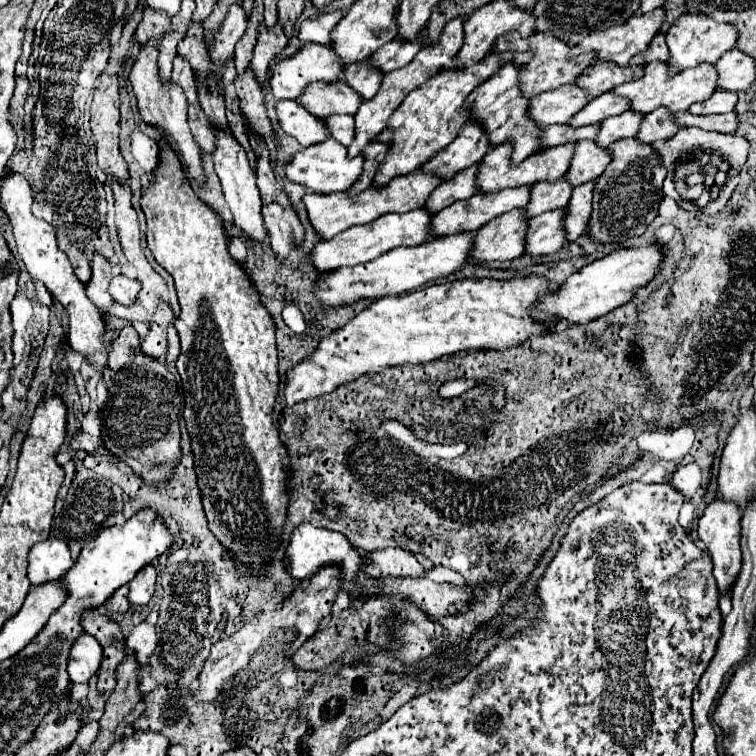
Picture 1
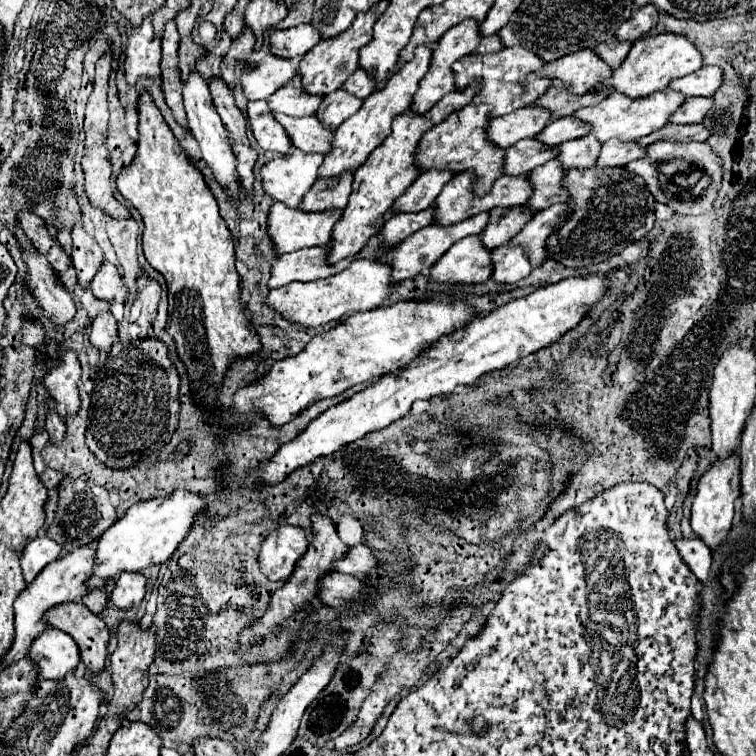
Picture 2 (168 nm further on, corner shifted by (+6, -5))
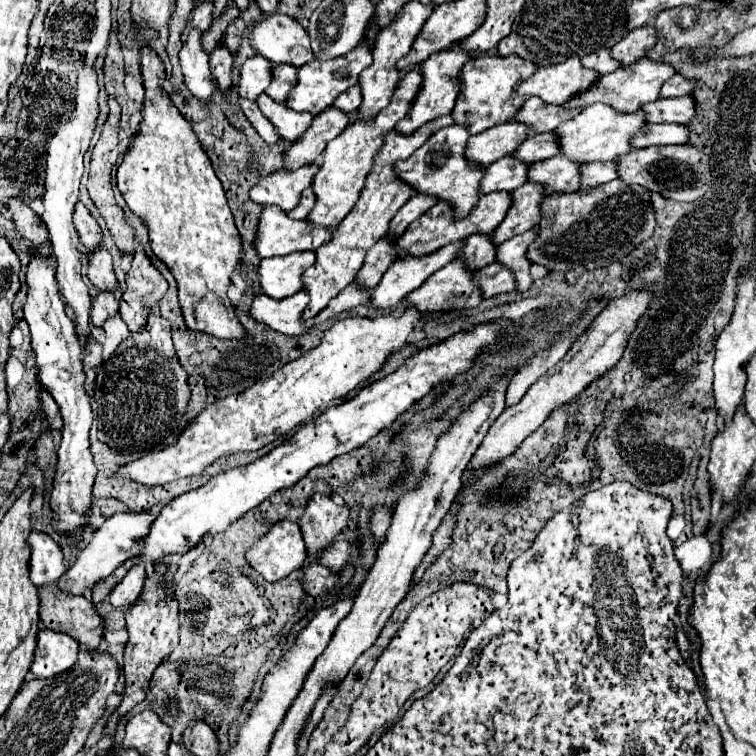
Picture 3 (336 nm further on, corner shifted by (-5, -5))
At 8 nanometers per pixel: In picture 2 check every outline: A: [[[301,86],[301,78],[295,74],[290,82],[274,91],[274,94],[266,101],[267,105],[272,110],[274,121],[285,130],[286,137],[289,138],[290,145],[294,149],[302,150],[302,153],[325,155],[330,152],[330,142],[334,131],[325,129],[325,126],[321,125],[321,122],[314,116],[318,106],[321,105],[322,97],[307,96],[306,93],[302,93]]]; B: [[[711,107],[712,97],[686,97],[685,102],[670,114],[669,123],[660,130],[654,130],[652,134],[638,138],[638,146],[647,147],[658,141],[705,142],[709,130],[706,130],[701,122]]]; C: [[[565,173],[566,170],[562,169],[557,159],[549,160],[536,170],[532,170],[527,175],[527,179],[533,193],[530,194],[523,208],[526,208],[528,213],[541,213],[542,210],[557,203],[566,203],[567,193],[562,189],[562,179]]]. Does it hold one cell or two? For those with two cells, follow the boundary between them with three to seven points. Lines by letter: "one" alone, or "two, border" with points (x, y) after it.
A: two, border (272, 112), (278, 111), (290, 115), (313, 115)
B: two, border (669, 123), (685, 124), (700, 123)
C: one

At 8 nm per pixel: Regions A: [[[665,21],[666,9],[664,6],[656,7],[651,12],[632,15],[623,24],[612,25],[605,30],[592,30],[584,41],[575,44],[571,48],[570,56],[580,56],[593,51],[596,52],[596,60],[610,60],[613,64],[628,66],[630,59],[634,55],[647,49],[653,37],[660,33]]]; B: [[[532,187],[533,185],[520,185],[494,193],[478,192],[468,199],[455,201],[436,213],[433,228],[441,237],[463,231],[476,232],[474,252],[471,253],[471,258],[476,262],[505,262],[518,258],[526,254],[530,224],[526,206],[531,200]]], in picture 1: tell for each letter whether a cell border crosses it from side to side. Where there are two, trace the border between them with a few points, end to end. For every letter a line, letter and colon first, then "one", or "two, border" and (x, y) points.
A: one
B: two, border (525, 207), (520, 206), (504, 212), (487, 224), (484, 224), (476, 232)

